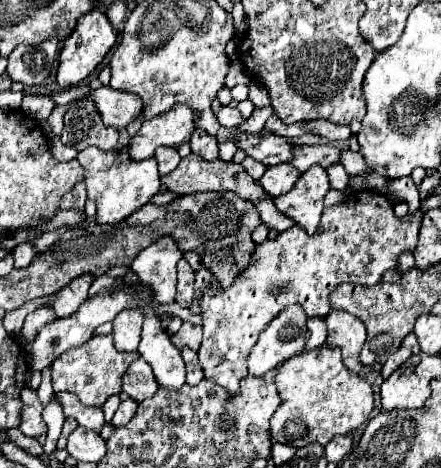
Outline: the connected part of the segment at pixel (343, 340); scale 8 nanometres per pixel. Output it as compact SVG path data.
M331 309L325 317L327 321L327 345L339 347L343 351L343 363L353 373L369 373L369 365L359 361L359 353L367 339L365 325L351 313Z

